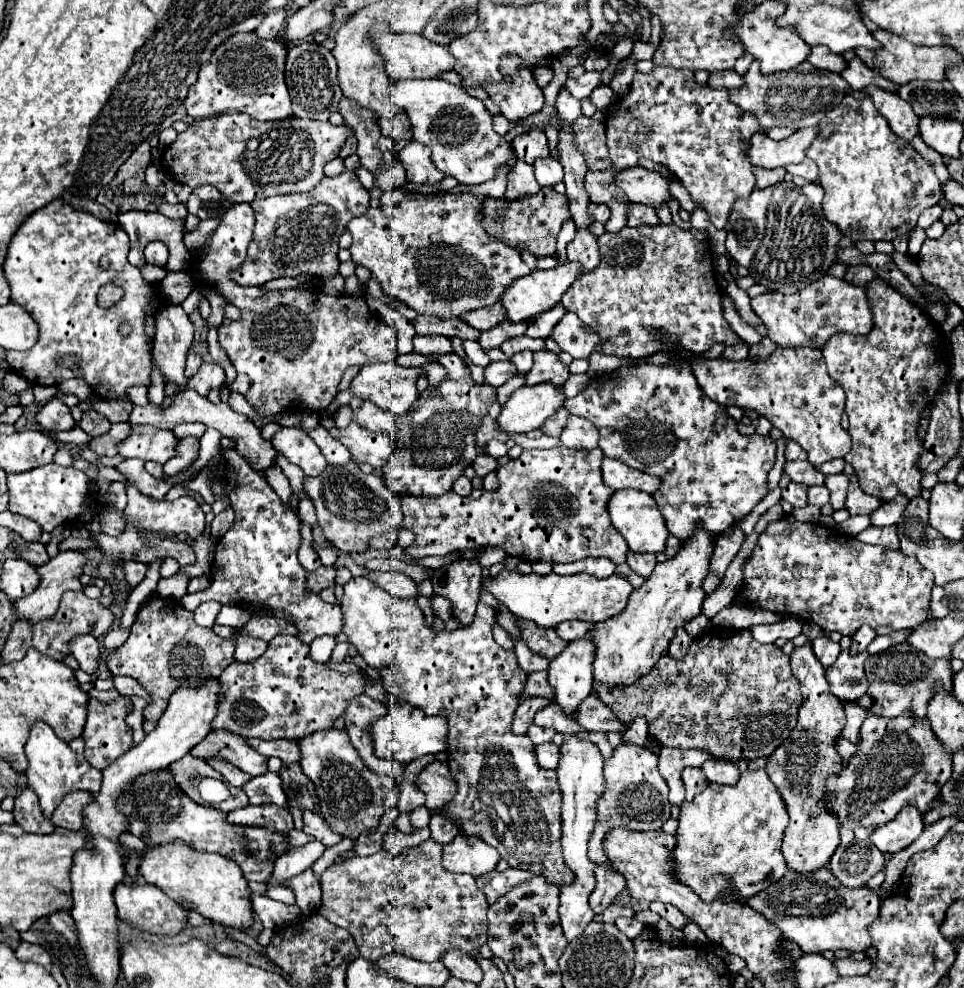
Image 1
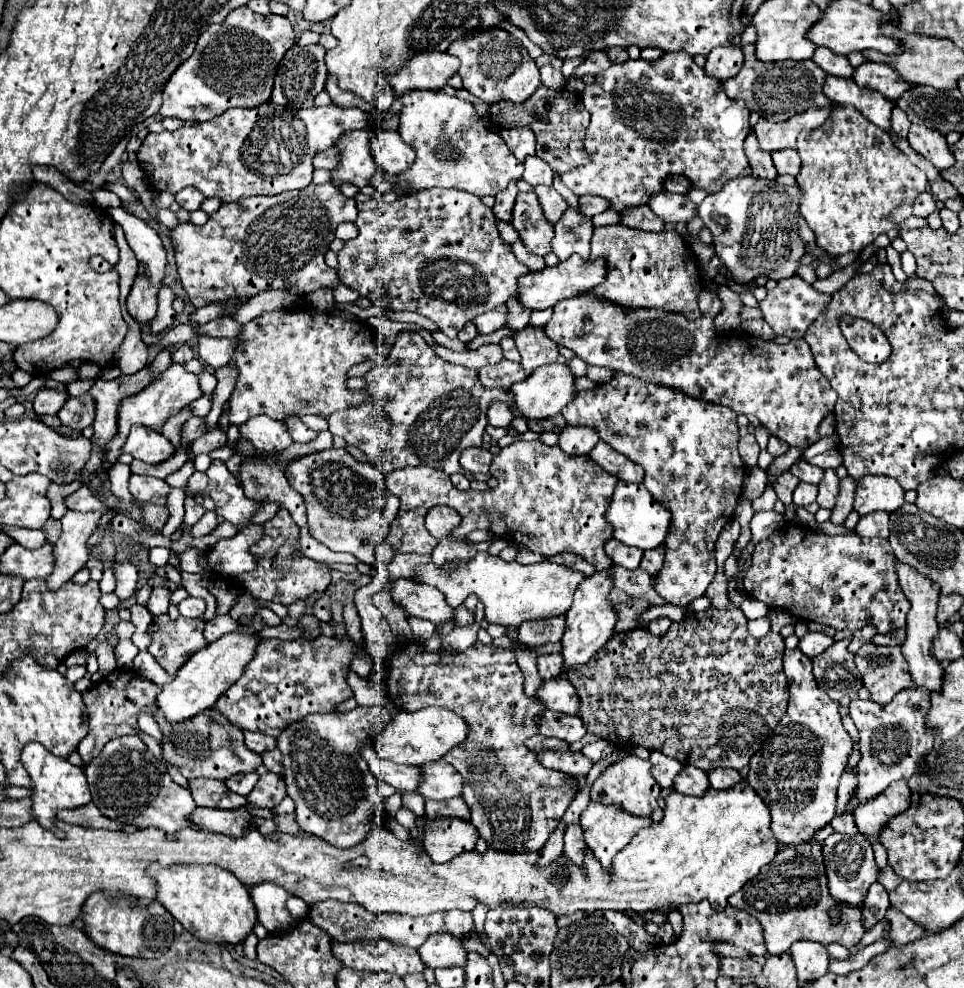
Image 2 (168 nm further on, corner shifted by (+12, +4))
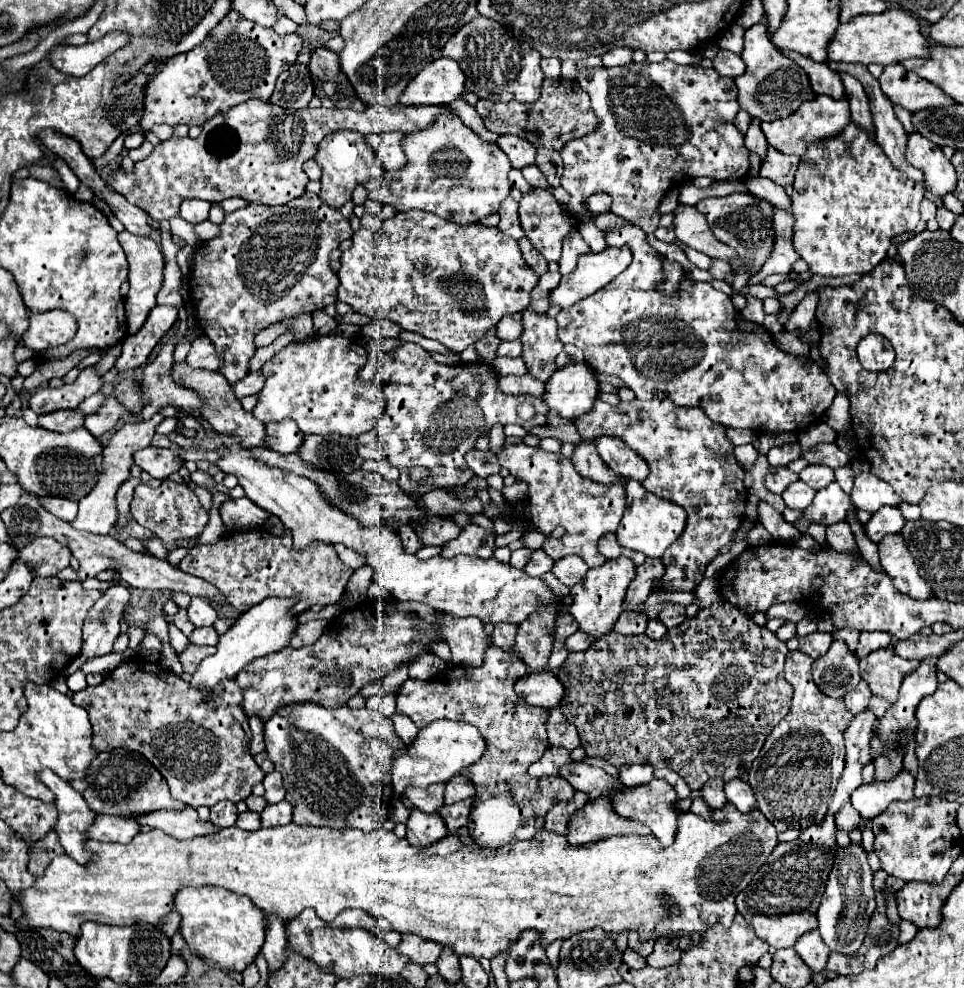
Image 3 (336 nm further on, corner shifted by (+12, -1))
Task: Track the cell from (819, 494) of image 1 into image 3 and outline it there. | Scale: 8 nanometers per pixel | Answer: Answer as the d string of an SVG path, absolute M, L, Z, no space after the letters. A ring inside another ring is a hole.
M796 481L792 487L788 487L788 491L784 491L782 499L790 509L806 509L812 503L814 495L816 491L812 487L808 487L804 481Z

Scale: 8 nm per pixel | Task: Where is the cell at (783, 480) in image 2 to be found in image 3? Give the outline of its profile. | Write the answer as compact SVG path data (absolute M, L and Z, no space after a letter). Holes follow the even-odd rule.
M770 467L768 475L766 475L766 489L772 493L782 493L790 483L798 481L798 473L792 473L786 467Z

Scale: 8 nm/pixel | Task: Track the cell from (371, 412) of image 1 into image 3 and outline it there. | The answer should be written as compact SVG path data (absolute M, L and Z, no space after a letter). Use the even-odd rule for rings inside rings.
M402 343L392 351L382 351L378 357L378 367L374 373L372 383L376 387L380 387L380 391L386 395L386 413L384 417L376 423L376 427L368 433L362 433L358 437L358 453L364 459L374 459L374 461L390 461L394 467L398 467L400 471L400 489L408 495L414 493L426 493L432 487L460 487L466 485L474 473L470 467L466 467L464 463L464 455L468 451L474 449L474 441L480 435L490 433L492 425L502 423L516 423L520 427L524 427L528 433L532 427L544 425L546 423L546 413L548 407L544 407L544 403L540 403L540 399L536 397L536 417L530 421L522 421L516 413L516 405L520 401L524 401L524 397L510 397L504 395L498 387L498 375L496 371L492 371L492 367L484 365L484 363L472 363L472 365L438 365L434 363L432 355L422 349L416 343ZM414 465L424 465L432 469L432 481L428 479L424 485L412 481L408 477L408 469Z

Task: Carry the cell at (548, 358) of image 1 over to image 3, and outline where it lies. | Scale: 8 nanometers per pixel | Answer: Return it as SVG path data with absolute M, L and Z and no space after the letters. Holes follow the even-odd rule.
M528 307L528 311L522 311L524 317L524 335L522 345L524 353L522 359L528 365L528 371L546 383L552 377L552 371L556 371L554 359L562 351L562 343L556 335L556 321L548 317L546 313L536 313Z

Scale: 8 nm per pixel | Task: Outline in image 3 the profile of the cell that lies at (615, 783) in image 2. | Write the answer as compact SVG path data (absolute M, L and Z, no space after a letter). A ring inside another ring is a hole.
M652 779L648 785L624 789L620 795L616 793L612 797L612 803L614 803L614 809L620 817L648 825L652 835L658 839L658 843L662 843L662 847L668 847L668 845L674 843L674 839L676 839L676 819L684 811L676 809L678 795L676 795L676 791L672 791L672 785L668 785L664 779Z

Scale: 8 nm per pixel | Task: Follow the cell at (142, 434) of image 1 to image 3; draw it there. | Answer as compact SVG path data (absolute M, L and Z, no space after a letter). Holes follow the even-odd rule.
M146 447L134 453L134 461L142 471L150 473L154 479L168 479L184 465L184 459L176 451L158 447Z

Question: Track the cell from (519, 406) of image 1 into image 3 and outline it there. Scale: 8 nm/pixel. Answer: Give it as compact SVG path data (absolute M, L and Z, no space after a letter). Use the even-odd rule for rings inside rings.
M586 361L558 369L546 383L544 403L560 417L576 419L592 409L600 393L596 371Z

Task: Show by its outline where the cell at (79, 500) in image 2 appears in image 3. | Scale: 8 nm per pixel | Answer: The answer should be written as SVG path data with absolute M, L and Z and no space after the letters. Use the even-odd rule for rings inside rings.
M40 497L40 505L44 509L48 509L52 515L56 515L62 521L68 521L68 523L74 521L76 519L76 513L78 513L76 501L62 499L62 497Z

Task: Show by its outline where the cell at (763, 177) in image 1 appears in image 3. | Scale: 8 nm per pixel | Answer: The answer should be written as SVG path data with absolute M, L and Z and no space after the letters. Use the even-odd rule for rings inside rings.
M758 119L750 121L744 143L746 143L748 151L756 151L760 157L766 155L766 139L764 139L764 133L760 131L760 121Z

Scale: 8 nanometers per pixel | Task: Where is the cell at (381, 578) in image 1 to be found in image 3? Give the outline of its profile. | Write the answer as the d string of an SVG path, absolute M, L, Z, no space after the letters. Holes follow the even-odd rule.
M444 615L440 619L440 631L450 645L456 665L480 667L484 663L484 651L492 645L492 637L484 631L480 619L452 619L452 615Z

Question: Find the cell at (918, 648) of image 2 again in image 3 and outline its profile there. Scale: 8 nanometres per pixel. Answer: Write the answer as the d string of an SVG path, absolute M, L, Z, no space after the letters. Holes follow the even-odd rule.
M900 533L886 535L878 543L880 563L884 571L890 575L894 587L912 597L912 599L930 599L930 585L920 577L918 567L914 563L912 553L908 551L908 545L904 543L904 537Z

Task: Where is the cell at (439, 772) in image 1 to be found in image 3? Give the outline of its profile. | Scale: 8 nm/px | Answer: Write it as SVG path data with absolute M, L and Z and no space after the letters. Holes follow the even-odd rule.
M456 775L452 777L452 781L448 781L446 785L446 797L444 797L444 803L446 805L452 805L452 803L458 803L466 797L472 797L476 793L474 789L474 783L470 783L470 779L462 777L462 775Z

